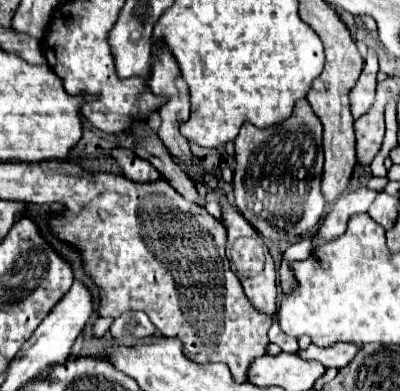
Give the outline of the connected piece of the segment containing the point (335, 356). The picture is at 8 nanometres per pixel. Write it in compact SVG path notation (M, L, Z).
M337 342L335 346L327 346L327 348L311 344L305 350L297 350L295 356L301 356L305 360L317 360L325 368L341 368L341 366L347 366L351 362L351 358L355 356L355 352L357 352L355 344Z

